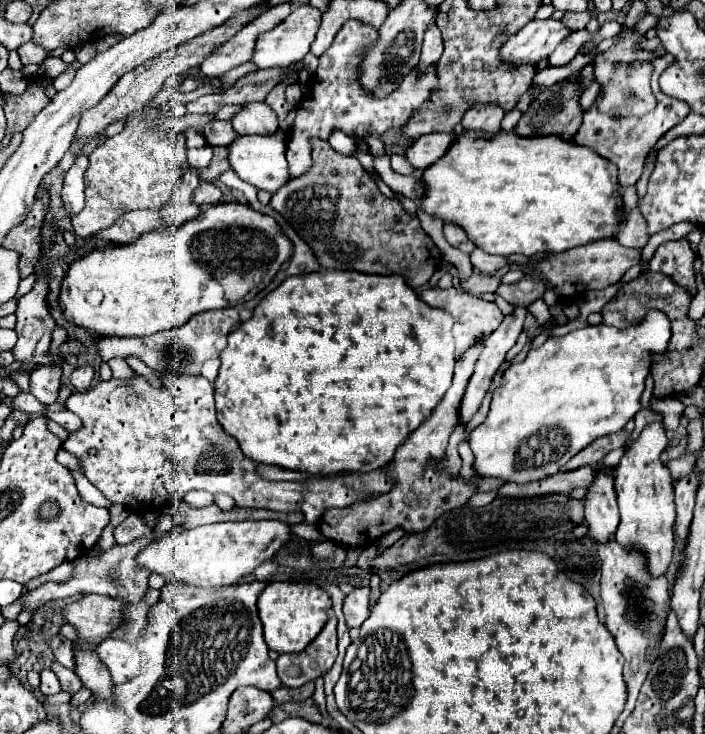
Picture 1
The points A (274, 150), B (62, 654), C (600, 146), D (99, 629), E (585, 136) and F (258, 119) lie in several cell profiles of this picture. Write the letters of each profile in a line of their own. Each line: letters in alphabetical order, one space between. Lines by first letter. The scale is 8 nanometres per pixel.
A
B
C E
D
F

